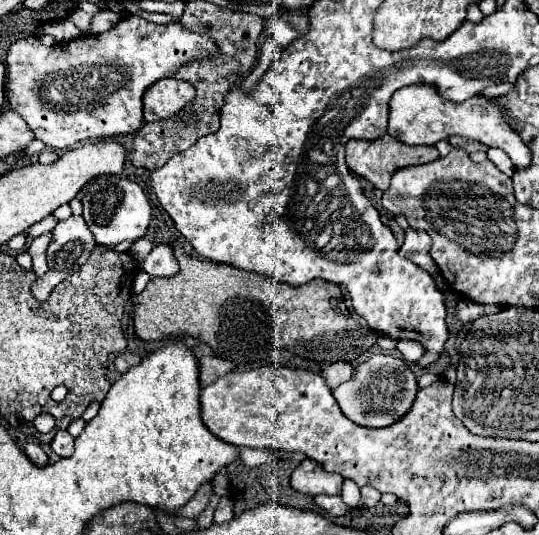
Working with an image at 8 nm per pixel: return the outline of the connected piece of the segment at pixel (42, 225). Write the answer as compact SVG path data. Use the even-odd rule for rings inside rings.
M53 215L45 217L42 221L32 225L25 231L28 238L36 238L41 234L51 232L52 229L57 225L58 221Z

